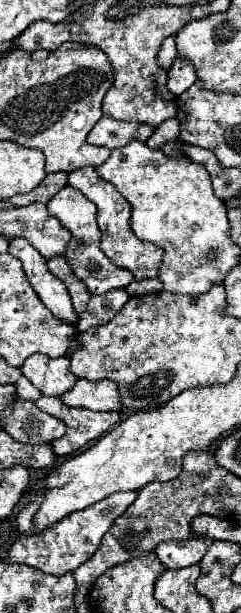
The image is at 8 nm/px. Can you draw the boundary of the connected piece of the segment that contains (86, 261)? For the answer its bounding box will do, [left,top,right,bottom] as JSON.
[48,185,134,295]

